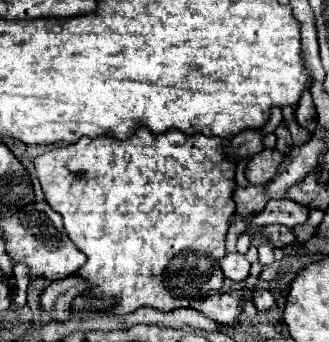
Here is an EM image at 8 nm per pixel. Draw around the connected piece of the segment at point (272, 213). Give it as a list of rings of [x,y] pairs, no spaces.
[[[268,200],[266,208],[254,216],[252,226],[268,226],[268,224],[288,224],[298,226],[308,218],[308,208],[292,202],[292,200]]]

